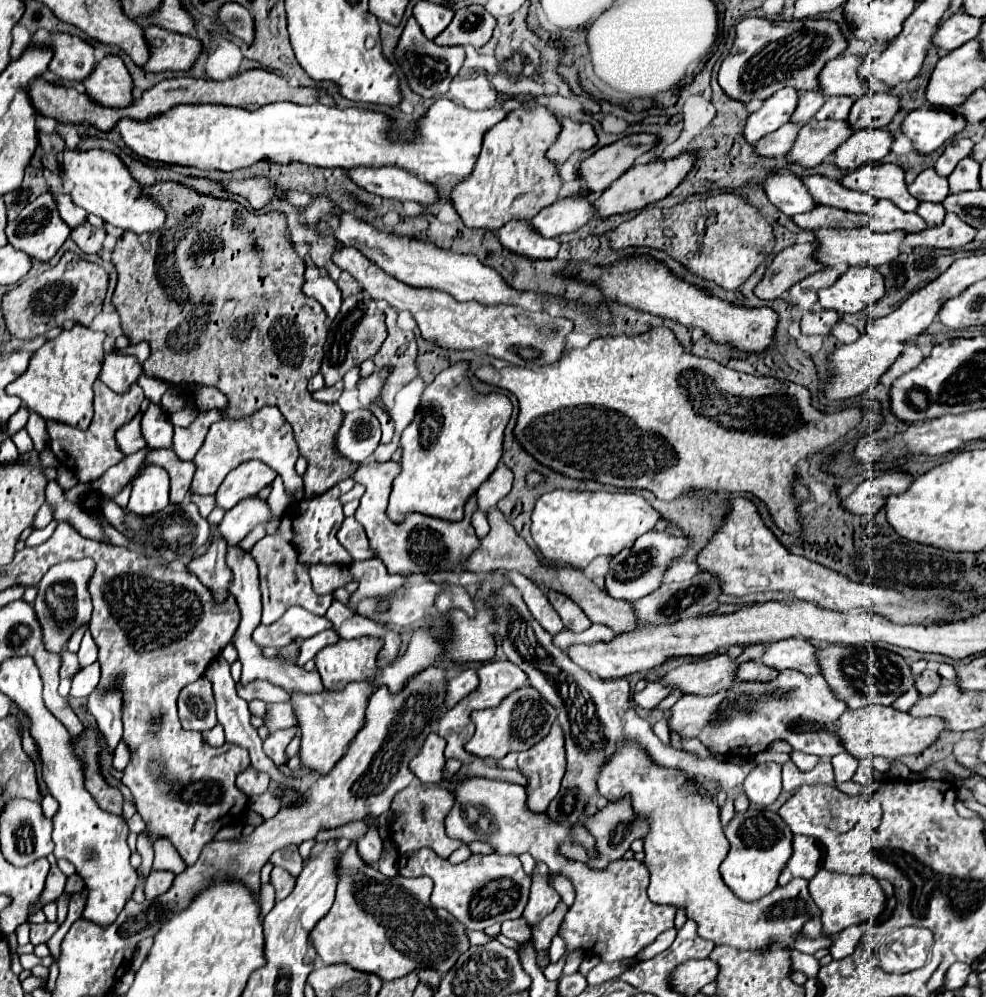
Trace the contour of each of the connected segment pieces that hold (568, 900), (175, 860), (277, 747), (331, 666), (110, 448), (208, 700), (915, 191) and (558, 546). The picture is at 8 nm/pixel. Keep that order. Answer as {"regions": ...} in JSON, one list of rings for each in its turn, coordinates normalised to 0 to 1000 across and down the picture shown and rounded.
{"regions":[[[[562,878],[560,890],[566,894],[566,898],[570,900],[570,904],[574,908],[580,908],[580,904],[582,904],[582,890],[578,892],[578,882],[574,882],[572,878]]],[[[156,844],[156,868],[154,872],[164,872],[164,874],[174,874],[174,876],[185,876],[189,872],[185,860],[174,852],[174,844]]],[[[302,727],[294,729],[294,731],[280,733],[280,735],[274,735],[272,741],[268,743],[268,755],[270,755],[270,757],[272,757],[280,767],[290,765],[288,751],[290,751],[290,747],[296,743],[296,739],[300,737],[300,733],[302,733]]],[[[367,639],[325,651],[318,663],[329,689],[333,693],[345,693],[357,683],[379,683],[383,673],[381,657],[387,645],[383,639]]],[[[99,380],[95,384],[95,418],[87,432],[81,432],[73,426],[65,426],[59,422],[47,422],[47,432],[51,436],[51,448],[55,456],[61,460],[65,468],[77,474],[81,484],[97,482],[97,478],[103,478],[114,466],[120,466],[128,458],[126,454],[122,454],[116,434],[142,412],[144,402],[146,402],[146,392],[140,384],[134,384],[130,394],[114,394],[114,390],[110,390]]],[[[209,679],[189,687],[181,699],[181,715],[187,731],[211,733],[219,723],[217,703],[215,703],[215,685]]],[[[947,168],[937,170],[925,186],[921,186],[921,192],[931,202],[957,202],[961,196],[961,180],[953,178]]],[[[558,492],[552,494],[540,515],[540,539],[550,559],[560,565],[574,565],[592,571],[606,557],[625,557],[657,535],[669,517],[645,494],[617,492]]]]}

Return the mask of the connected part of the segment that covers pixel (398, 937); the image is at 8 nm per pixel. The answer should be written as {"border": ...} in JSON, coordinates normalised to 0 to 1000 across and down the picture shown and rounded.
{"border":[[[355,846],[353,852],[343,862],[343,888],[341,888],[341,904],[337,912],[320,926],[314,940],[320,956],[329,964],[329,968],[337,966],[355,966],[363,974],[381,976],[385,982],[396,984],[410,980],[412,976],[438,970],[446,974],[454,974],[462,962],[477,950],[473,932],[465,926],[454,914],[442,912],[436,908],[434,900],[438,896],[438,884],[434,880],[412,882],[412,880],[391,880],[383,874],[381,868],[373,868],[361,854],[361,846]]]}

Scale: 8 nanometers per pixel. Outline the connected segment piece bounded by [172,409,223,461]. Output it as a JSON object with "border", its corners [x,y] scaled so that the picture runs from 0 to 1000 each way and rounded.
{"border":[[[223,410],[203,412],[199,422],[193,428],[178,428],[176,430],[176,446],[174,450],[185,462],[193,462],[199,452],[203,452],[203,446],[207,444],[207,438],[211,434],[213,424],[226,419]]]}

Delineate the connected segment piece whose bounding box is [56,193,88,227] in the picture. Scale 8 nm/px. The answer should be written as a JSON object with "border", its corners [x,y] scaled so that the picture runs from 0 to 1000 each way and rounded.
{"border":[[[67,194],[67,196],[59,196],[57,202],[59,202],[61,218],[63,218],[71,228],[77,228],[77,226],[85,226],[85,224],[87,224],[87,216],[89,216],[89,214],[85,214],[85,210],[81,210],[79,206],[75,206],[75,202],[73,202],[73,198],[69,198],[69,194]]]}

